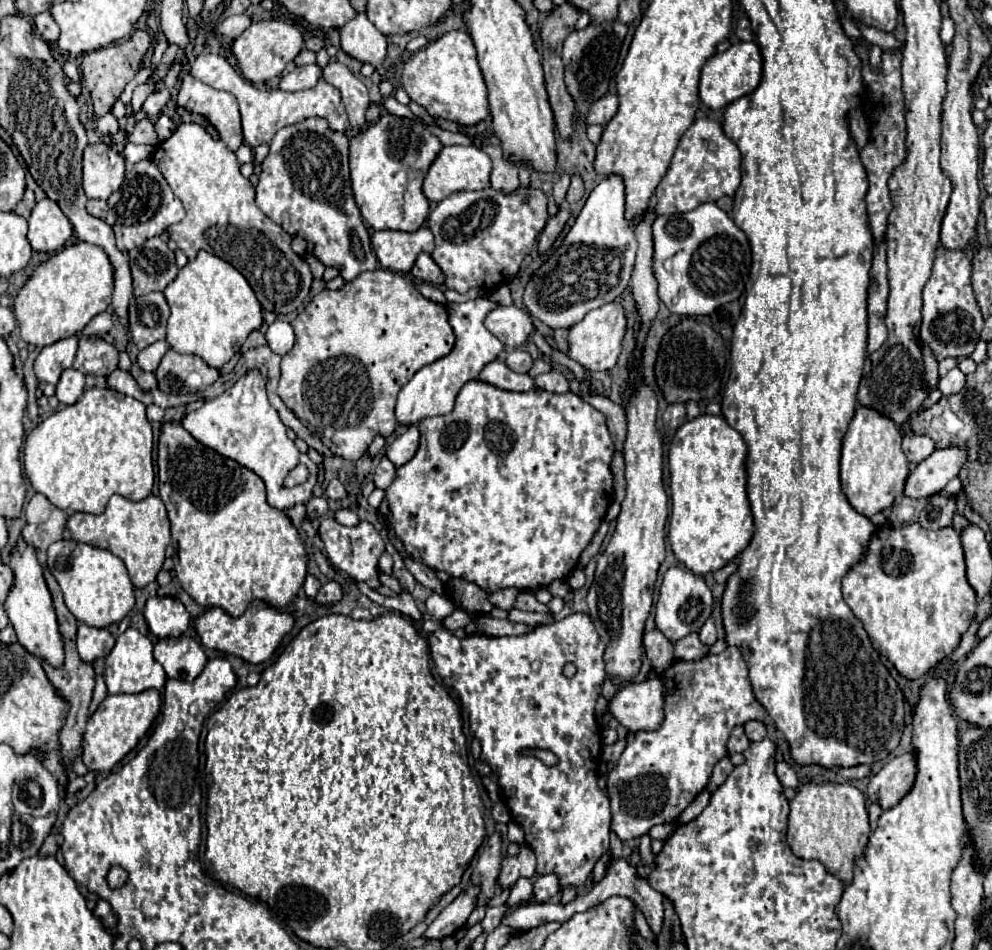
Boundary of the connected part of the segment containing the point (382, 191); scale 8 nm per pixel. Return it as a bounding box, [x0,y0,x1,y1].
[349,114,441,232]

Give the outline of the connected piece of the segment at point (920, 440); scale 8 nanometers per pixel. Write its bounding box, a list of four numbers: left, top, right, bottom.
[903,434,935,464]

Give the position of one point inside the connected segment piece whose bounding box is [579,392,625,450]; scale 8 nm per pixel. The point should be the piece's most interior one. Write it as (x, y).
(613, 412)

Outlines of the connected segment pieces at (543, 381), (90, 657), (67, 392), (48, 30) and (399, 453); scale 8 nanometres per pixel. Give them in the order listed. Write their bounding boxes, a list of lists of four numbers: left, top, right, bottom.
[[535,372,569,394],[77,624,115,664],[55,368,85,404],[35,12,59,42],[387,426,419,468]]

